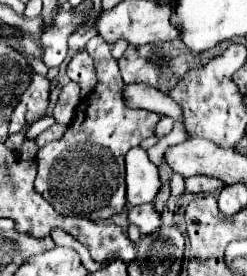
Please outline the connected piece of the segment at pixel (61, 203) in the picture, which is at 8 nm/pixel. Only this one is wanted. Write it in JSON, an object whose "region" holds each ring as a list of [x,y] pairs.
{"region":[[[92,37],[86,51],[94,57],[98,85],[86,97],[82,111],[74,115],[66,133],[58,141],[52,141],[38,151],[38,175],[34,179],[34,189],[62,215],[104,221],[118,215],[126,207],[124,155],[132,147],[138,147],[142,139],[154,135],[160,115],[128,109],[124,105],[124,81],[118,61],[110,53],[112,45],[108,45],[104,39]]]}

